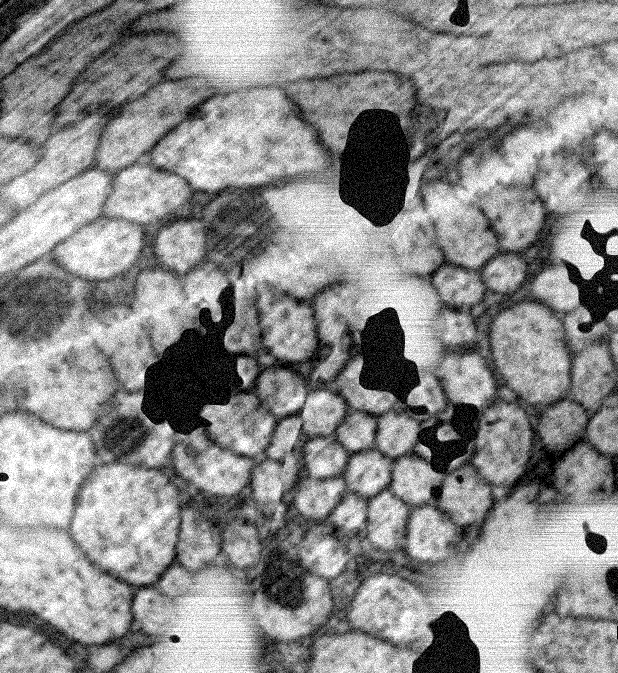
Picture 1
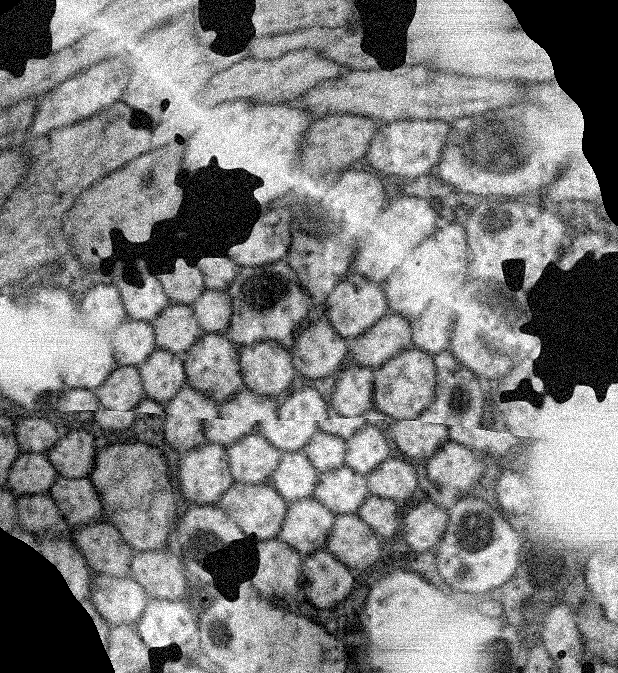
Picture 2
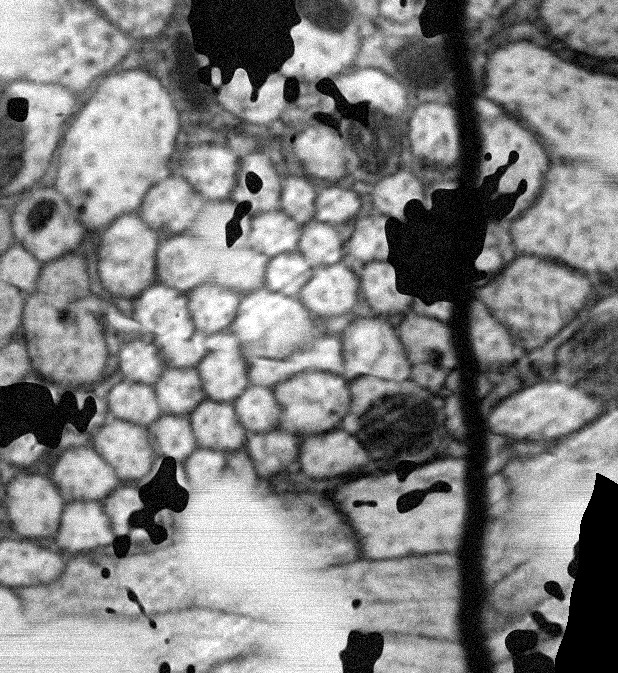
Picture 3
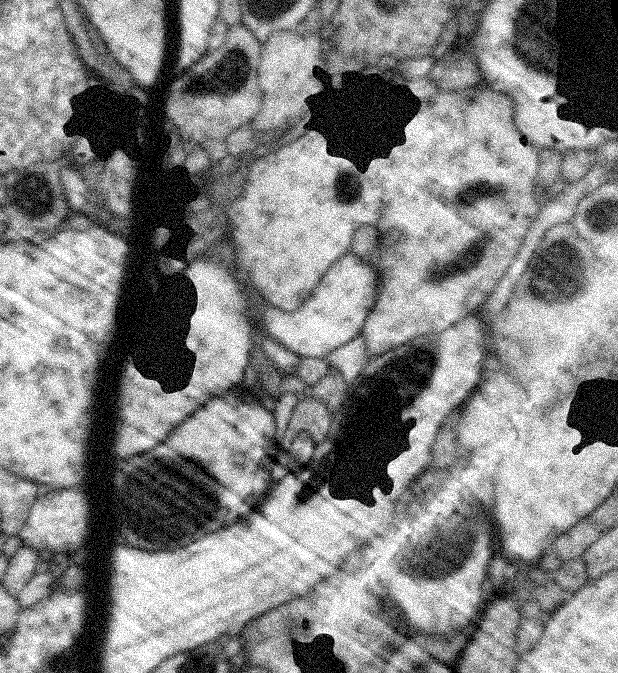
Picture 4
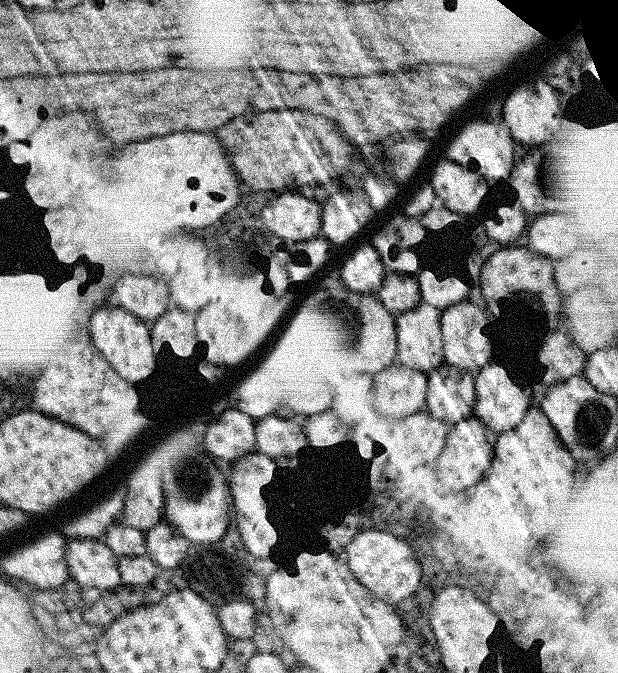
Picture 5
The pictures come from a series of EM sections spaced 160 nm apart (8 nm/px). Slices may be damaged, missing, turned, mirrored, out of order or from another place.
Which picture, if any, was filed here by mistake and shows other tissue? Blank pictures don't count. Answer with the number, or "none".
4

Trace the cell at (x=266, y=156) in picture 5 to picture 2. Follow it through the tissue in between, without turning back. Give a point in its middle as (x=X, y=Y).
(x=112, y=222)

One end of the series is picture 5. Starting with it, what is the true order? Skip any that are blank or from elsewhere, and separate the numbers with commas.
5, 3, 1, 2

